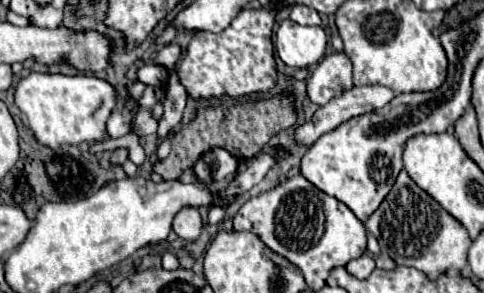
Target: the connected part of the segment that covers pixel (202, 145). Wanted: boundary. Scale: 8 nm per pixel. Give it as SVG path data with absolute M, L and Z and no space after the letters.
M273 97L269 101L255 101L255 103L239 103L239 105L223 105L223 107L209 107L203 109L199 107L197 117L181 125L177 133L173 133L173 147L169 157L163 161L163 165L155 165L153 171L163 175L163 179L177 179L185 169L193 167L193 161L197 157L213 147L223 147L237 159L249 159L261 153L265 143L279 133L281 129L293 127L297 121L295 107L291 99L283 97Z

